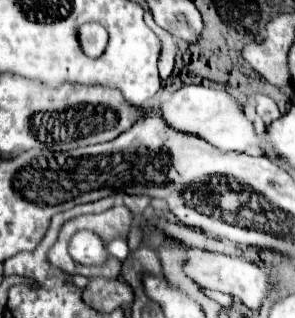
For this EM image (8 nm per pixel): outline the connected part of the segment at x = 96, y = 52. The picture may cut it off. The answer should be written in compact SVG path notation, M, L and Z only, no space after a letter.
M88 23L78 29L78 41L80 41L82 51L88 57L100 57L104 51L104 45L108 41L108 33L104 27L100 27L96 23Z

